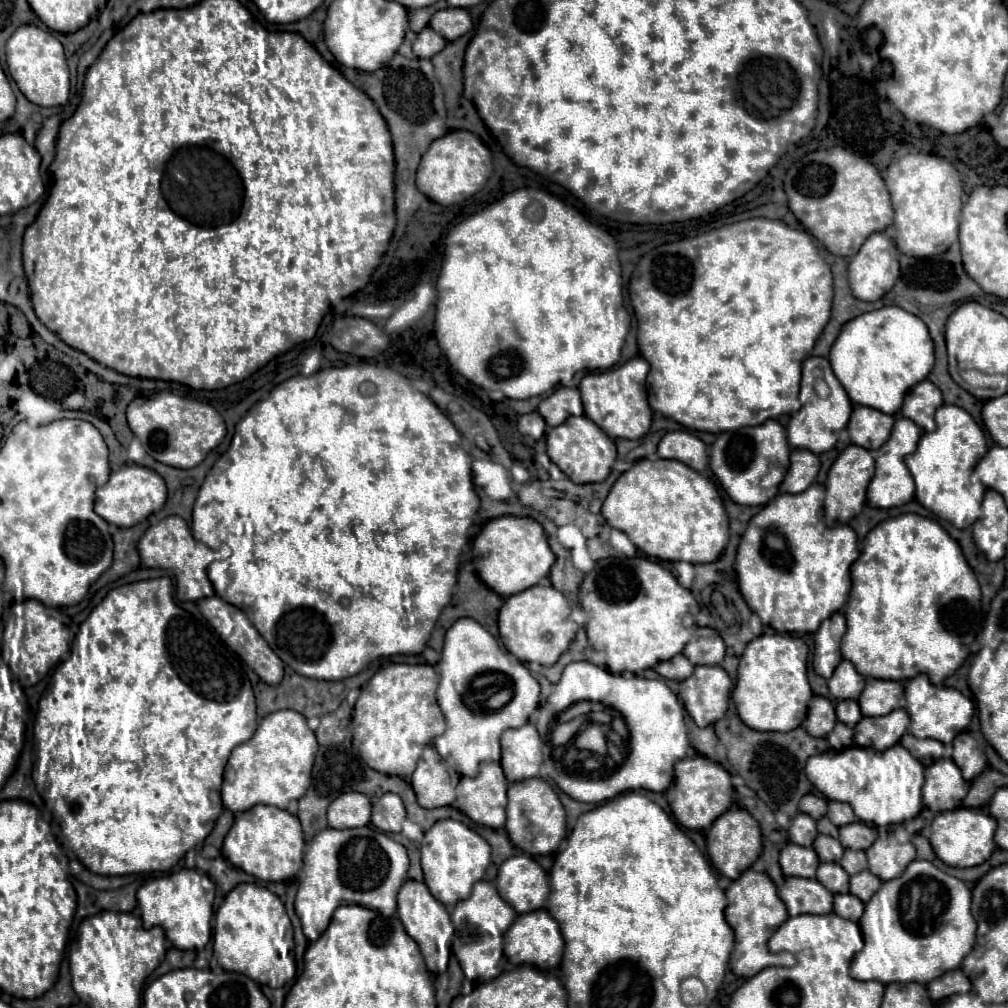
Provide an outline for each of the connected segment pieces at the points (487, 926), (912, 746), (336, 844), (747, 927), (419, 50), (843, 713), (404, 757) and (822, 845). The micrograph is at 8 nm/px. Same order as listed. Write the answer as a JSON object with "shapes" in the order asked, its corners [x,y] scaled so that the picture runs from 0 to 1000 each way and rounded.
{"shapes":[[[[474,873],[470,877],[466,891],[456,893],[448,903],[448,917],[450,917],[450,933],[448,944],[454,950],[458,964],[464,972],[488,972],[496,966],[496,952],[498,952],[498,933],[500,925],[510,915],[512,905],[502,897],[488,875]]],[[[905,728],[895,730],[893,738],[917,760],[923,760],[925,756],[933,754],[937,750],[937,740],[931,734],[911,734]]],[[[369,819],[333,823],[317,823],[302,849],[302,861],[298,869],[298,881],[294,887],[294,907],[300,913],[300,921],[306,933],[315,933],[315,929],[325,921],[329,905],[339,897],[357,897],[367,903],[389,909],[393,905],[393,887],[403,875],[405,847],[403,841],[381,825]]],[[[742,861],[732,873],[728,873],[722,879],[720,891],[722,891],[720,913],[726,919],[728,927],[730,927],[730,937],[728,937],[728,942],[726,942],[726,948],[724,948],[724,960],[726,960],[728,966],[744,970],[744,968],[752,966],[756,960],[762,960],[762,958],[788,958],[790,956],[788,948],[784,948],[784,946],[766,946],[762,942],[764,929],[782,911],[780,899],[776,897],[764,869],[760,869],[758,865],[750,865],[746,861]]],[[[423,26],[419,32],[415,32],[415,38],[409,44],[409,50],[415,58],[429,58],[440,46],[442,46],[442,40],[438,40],[438,36],[435,36],[427,26]]],[[[833,694],[829,698],[829,710],[833,716],[837,716],[843,722],[847,722],[847,718],[851,718],[851,714],[855,714],[855,706],[853,706],[849,694]]],[[[385,659],[367,673],[359,683],[346,718],[349,738],[367,762],[399,772],[411,766],[421,740],[442,724],[431,690],[433,681],[435,669],[427,659]]],[[[812,827],[810,829],[808,843],[810,843],[813,855],[833,855],[833,851],[837,847],[835,837],[829,831],[819,829],[819,827]]]]}

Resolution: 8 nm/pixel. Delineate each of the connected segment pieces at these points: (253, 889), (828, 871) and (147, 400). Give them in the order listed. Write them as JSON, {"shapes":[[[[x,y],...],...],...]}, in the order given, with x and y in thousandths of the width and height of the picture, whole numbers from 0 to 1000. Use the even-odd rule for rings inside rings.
{"shapes":[[[[236,877],[224,887],[212,912],[212,948],[222,962],[238,964],[268,980],[280,980],[297,970],[290,917],[272,885],[254,877]]],[[[813,857],[810,871],[825,887],[839,887],[841,885],[841,873],[843,873],[843,869],[841,869],[841,865],[833,857]]],[[[155,389],[133,395],[127,401],[125,415],[143,446],[153,456],[173,464],[192,464],[224,433],[222,417],[208,401],[187,393],[173,393],[171,389]]]]}

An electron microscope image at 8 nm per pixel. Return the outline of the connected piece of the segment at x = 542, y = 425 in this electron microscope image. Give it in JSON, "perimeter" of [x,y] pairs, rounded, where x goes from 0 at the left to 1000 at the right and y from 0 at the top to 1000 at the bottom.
{"perimeter":[[[526,409],[526,411],[516,413],[514,427],[520,433],[528,433],[530,437],[536,437],[540,433],[540,429],[542,429],[542,419],[538,417],[538,413],[534,409]]]}

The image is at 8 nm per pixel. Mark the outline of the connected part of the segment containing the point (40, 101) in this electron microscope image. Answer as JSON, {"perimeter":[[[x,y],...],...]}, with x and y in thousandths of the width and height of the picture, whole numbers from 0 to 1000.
{"perimeter":[[[34,24],[20,26],[6,42],[6,65],[20,91],[38,105],[62,105],[69,95],[69,71],[63,56],[63,48],[48,30]]]}

